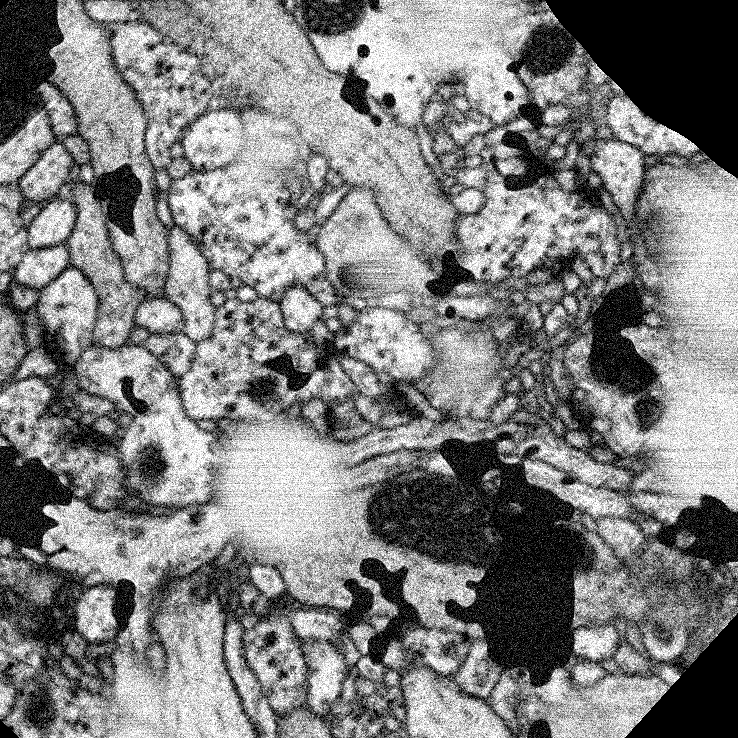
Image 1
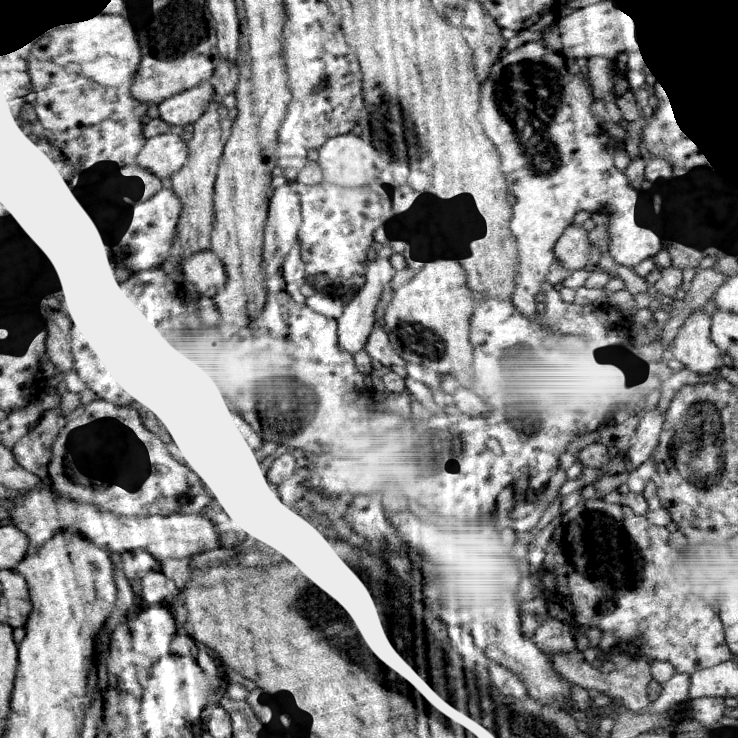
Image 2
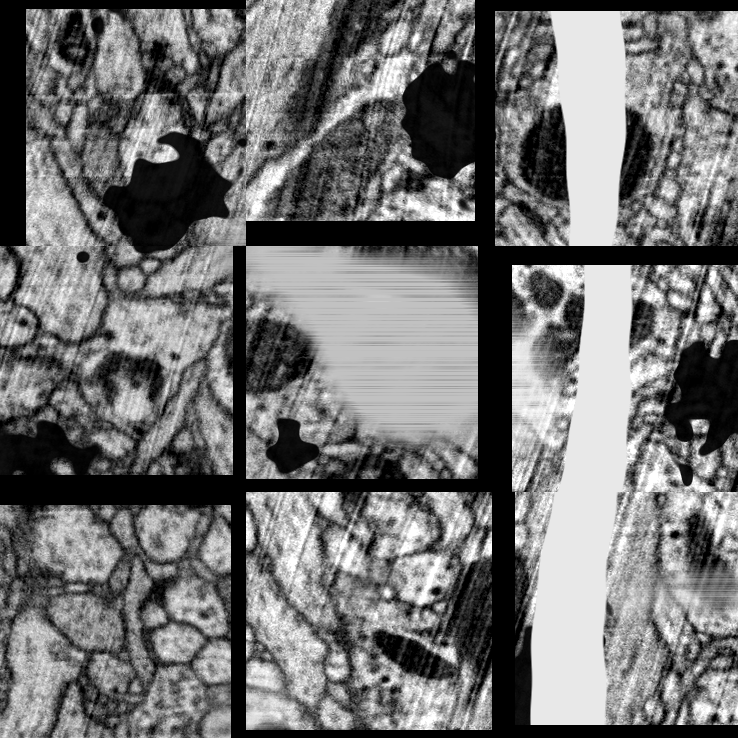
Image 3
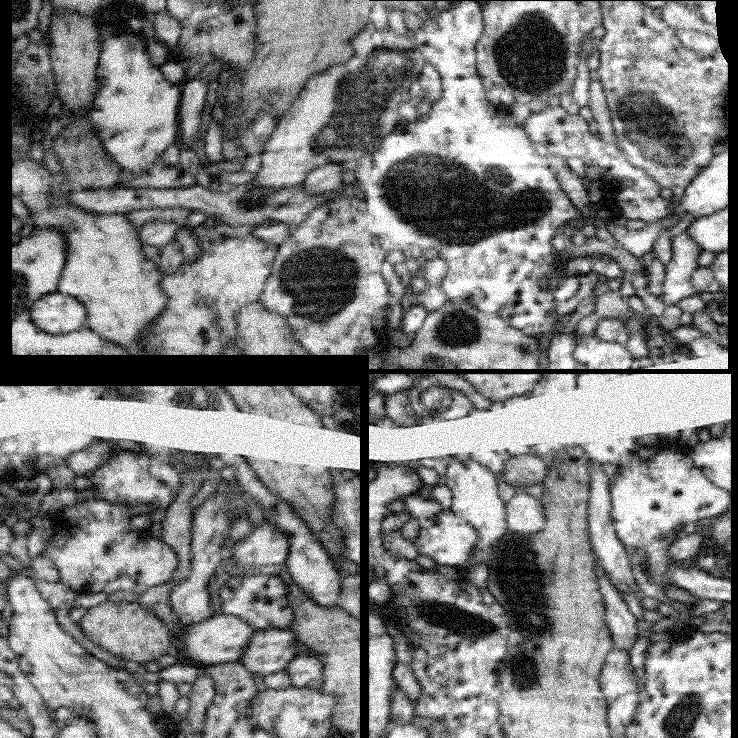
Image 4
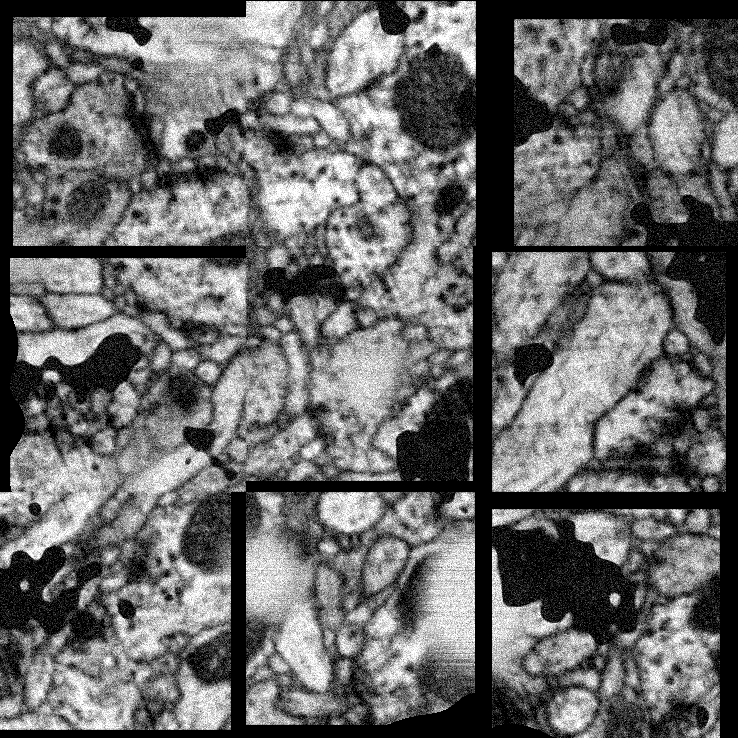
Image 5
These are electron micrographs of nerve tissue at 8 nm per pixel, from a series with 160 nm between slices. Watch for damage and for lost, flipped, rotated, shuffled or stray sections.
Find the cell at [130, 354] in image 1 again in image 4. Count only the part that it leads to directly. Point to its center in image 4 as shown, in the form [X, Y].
[190, 597]

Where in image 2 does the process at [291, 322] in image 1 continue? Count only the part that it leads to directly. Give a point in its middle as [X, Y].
[354, 326]

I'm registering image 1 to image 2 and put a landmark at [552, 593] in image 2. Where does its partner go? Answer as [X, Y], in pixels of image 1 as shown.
[597, 428]

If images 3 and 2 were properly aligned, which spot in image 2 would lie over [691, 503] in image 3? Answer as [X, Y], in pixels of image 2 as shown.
[539, 180]

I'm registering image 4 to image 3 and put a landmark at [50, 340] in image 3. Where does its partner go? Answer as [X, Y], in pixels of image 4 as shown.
[102, 321]

